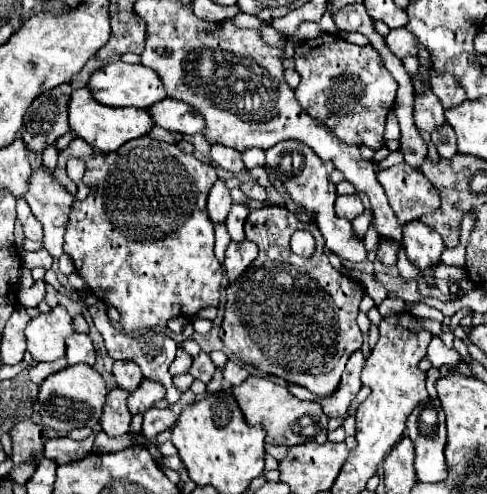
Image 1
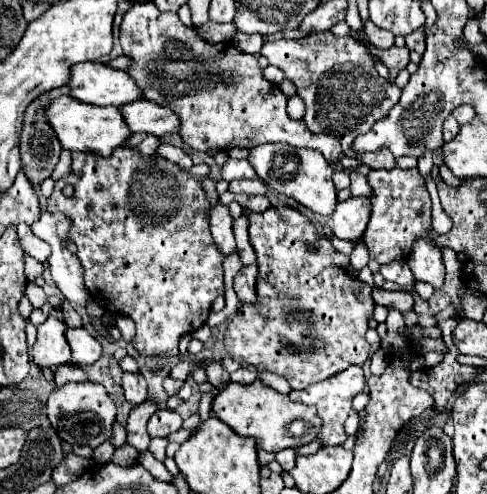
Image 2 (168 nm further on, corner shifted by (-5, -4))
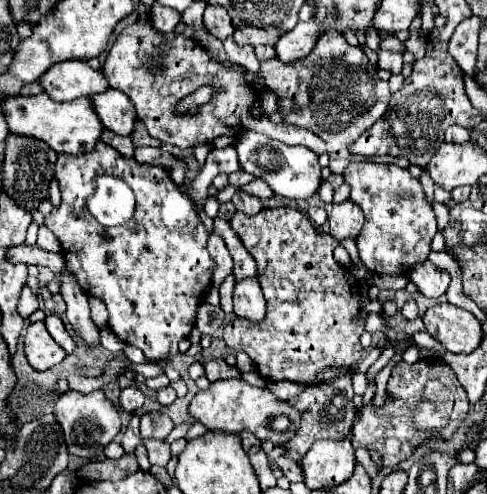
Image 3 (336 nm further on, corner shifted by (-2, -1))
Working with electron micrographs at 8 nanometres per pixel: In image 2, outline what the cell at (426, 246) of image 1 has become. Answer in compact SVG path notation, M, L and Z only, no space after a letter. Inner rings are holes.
M419 240L415 242L407 262L417 282L429 282L435 286L435 290L441 290L443 278L445 278L445 264L443 264L441 248L437 248L429 240Z

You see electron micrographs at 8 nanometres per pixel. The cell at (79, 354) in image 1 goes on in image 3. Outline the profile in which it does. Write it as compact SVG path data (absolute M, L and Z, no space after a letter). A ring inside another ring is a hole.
M46 315L44 325L46 325L48 333L52 335L52 339L54 339L66 353L72 353L72 351L74 351L74 341L72 341L72 337L68 335L68 331L66 331L66 327L64 327L64 323L62 323L62 319L60 319L58 315Z

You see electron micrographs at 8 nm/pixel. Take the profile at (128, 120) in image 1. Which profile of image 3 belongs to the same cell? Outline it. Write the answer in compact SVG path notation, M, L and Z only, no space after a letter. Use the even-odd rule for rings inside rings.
M46 93L32 95L32 97L14 95L14 97L4 97L2 111L10 133L40 139L48 143L56 153L70 153L70 155L88 153L94 149L94 143L100 139L100 133L104 131L88 97L56 103Z

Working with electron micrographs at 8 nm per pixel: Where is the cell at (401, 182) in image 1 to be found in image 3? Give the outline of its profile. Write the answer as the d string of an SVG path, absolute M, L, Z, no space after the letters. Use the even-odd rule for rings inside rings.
M358 161L350 163L344 173L344 183L350 185L350 201L356 203L364 211L364 229L356 239L358 253L362 263L376 275L408 275L408 271L416 263L424 263L430 253L430 241L436 235L436 219L432 205L426 203L424 191L418 179L410 175L410 171L400 169L392 163L372 163L372 161Z

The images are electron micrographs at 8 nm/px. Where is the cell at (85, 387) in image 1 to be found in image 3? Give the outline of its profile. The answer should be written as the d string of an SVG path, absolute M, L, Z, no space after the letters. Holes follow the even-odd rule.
M68 391L58 397L54 415L64 429L64 439L66 439L70 455L76 455L84 461L90 461L102 455L104 447L120 433L118 411L112 405L112 401L104 395L104 391L94 391L88 395L78 393L78 391Z

